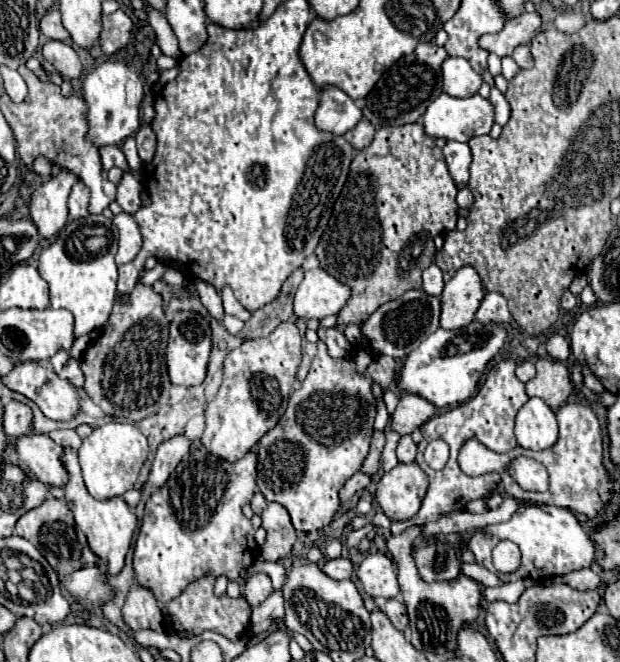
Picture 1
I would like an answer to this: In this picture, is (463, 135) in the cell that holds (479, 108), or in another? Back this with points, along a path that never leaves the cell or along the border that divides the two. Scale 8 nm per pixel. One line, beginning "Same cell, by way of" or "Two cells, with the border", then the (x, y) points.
Same cell, by way of (457, 134)

